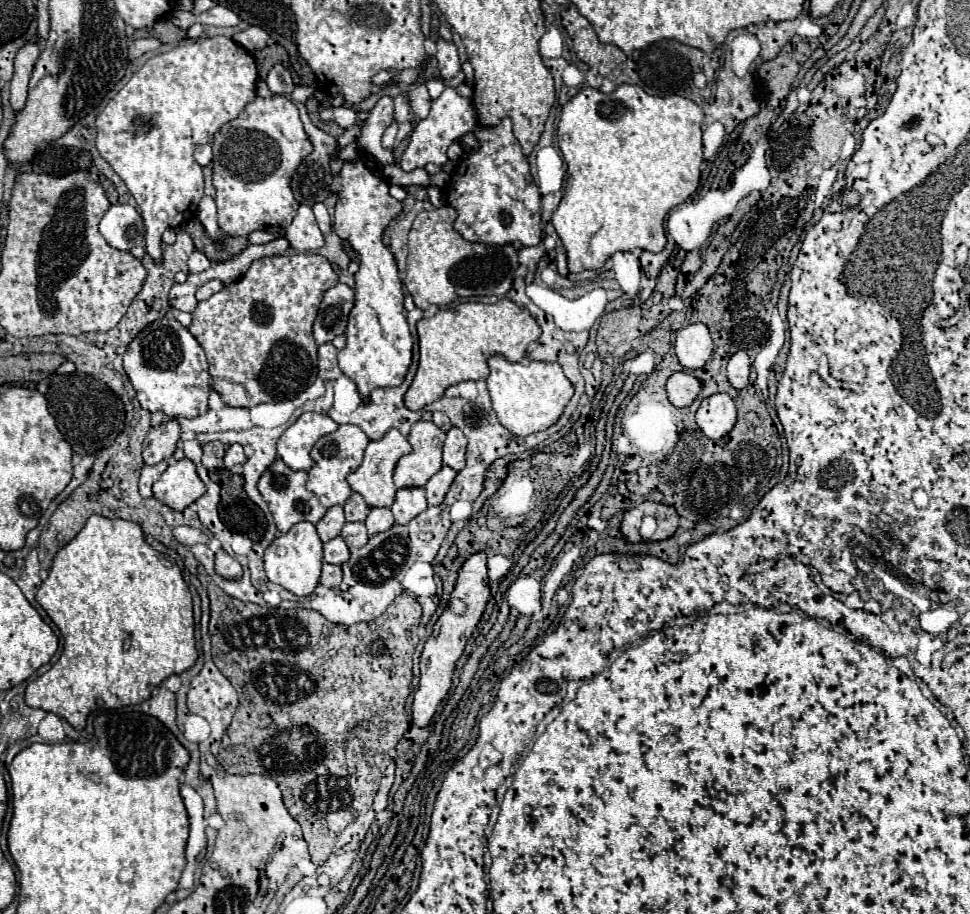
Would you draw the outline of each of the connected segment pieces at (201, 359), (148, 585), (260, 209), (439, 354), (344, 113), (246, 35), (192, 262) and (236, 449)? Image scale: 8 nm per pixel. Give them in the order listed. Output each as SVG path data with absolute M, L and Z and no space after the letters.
M156 319L144 327L124 353L124 371L142 409L162 411L168 417L198 417L208 411L210 375L202 347L176 319Z
M92 515L84 529L68 543L64 545L58 555L54 557L54 563L52 563L52 569L50 569L50 575L48 579L40 585L38 593L36 593L36 601L40 603L40 607L48 613L48 617L56 623L56 627L60 629L62 633L62 639L64 639L64 649L62 649L62 655L60 659L56 661L56 665L52 665L42 677L34 679L32 683L28 683L26 687L26 705L28 707L38 707L38 709L44 709L48 713L54 713L58 715L60 719L66 719L76 731L82 731L86 727L86 719L92 711L98 709L98 701L104 703L106 709L120 709L120 707L126 707L126 705L140 705L144 703L152 691L164 681L168 679L170 675L180 675L182 671L190 669L196 659L198 659L198 651L196 651L196 641L194 641L194 621L192 621L192 597L190 597L190 591L182 579L182 573L176 565L176 561L168 555L162 555L158 551L154 551L146 541L144 541L144 535L142 535L142 529L140 525L132 523L132 521L124 521L124 519L106 519L102 515Z
M256 97L240 115L222 125L212 141L214 189L218 205L218 225L226 235L250 235L256 229L284 233L292 223L298 203L290 189L290 179L312 145L302 129L296 105L282 97Z
M500 299L494 305L460 303L456 309L440 309L430 319L418 321L420 337L420 365L404 403L410 411L420 411L424 405L440 399L444 389L462 381L478 381L488 377L488 357L494 353L504 355L508 361L520 361L530 343L540 337L536 319L510 299Z
M338 107L338 109L334 109L334 121L340 127L350 127L356 121L356 111L352 107Z
M248 27L246 31L238 31L232 39L246 51L264 49L268 45L268 33L262 27Z
M194 249L194 253L190 255L188 259L188 269L190 273L200 273L200 271L206 271L208 267L212 267L212 261L198 249Z
M230 445L228 451L226 451L226 455L224 455L224 465L226 465L228 469L232 469L234 465L244 463L244 461L246 461L246 455L244 455L244 451L242 451L242 445Z

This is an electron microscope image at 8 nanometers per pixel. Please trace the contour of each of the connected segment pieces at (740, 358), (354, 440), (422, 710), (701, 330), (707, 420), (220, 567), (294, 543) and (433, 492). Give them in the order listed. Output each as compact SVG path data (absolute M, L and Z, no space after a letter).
M738 351L730 357L728 361L728 381L732 383L732 387L742 389L748 385L750 379L750 359L746 355L746 351Z
M340 425L334 433L328 433L316 441L316 445L310 451L314 465L308 471L306 489L312 491L314 495L318 495L318 499L324 507L344 505L346 499L352 495L352 489L346 483L346 477L352 471L356 471L356 467L362 463L362 455L364 455L368 441L370 439L364 435L364 431L360 431L360 427L356 427L356 425Z
M474 553L470 555L460 571L458 571L458 579L454 585L454 591L448 599L448 605L444 609L444 613L438 617L434 631L430 635L430 639L426 641L422 655L420 655L420 683L418 689L414 691L414 703L412 703L412 721L418 727L426 727L430 723L430 719L434 717L440 701L446 697L450 683L452 683L452 673L454 673L454 665L458 661L458 657L462 655L474 627L478 625L486 603L490 597L490 587L488 587L488 573L486 573L486 553Z
M692 323L676 335L676 355L686 369L700 369L712 355L712 337L704 323Z
M716 393L702 401L696 411L696 423L710 439L724 437L736 423L736 407L728 393Z
M220 549L216 553L216 573L222 575L224 579L240 579L242 567L234 557L230 557L224 549Z
M296 523L288 533L276 537L272 545L264 551L264 569L272 583L282 585L298 597L306 597L314 591L322 571L322 541L312 523Z
M442 465L442 469L430 477L430 481L426 483L426 497L428 497L428 505L440 505L444 501L444 495L448 491L448 487L452 485L456 477L456 471L448 465Z

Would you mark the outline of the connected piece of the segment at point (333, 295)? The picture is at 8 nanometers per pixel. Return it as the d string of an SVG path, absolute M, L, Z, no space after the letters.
M338 283L324 293L324 299L314 321L314 339L318 345L330 343L336 335L342 335L348 323L348 313L354 303L354 291L348 285Z

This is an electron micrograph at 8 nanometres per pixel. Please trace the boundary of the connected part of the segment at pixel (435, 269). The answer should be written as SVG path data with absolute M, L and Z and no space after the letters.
M448 205L440 209L422 211L408 233L408 267L404 287L412 295L418 309L428 309L430 305L450 305L460 297L480 297L480 295L506 295L512 287L512 275L518 269L518 253L512 245L484 245L484 243L470 243L462 239L458 231L454 231L452 223L456 219L456 211Z

